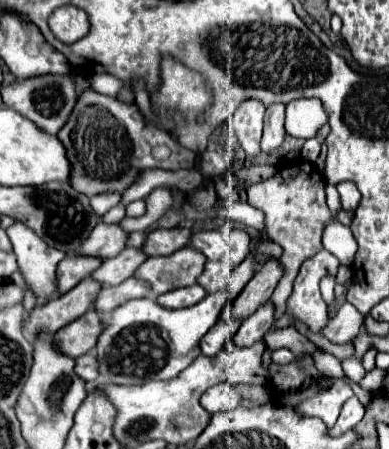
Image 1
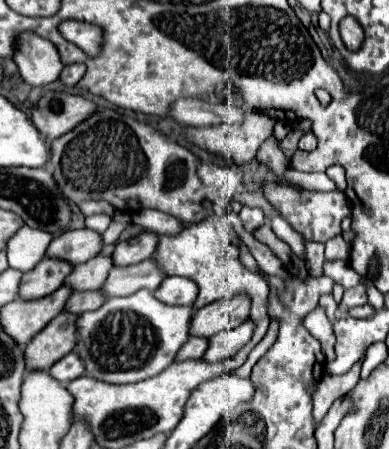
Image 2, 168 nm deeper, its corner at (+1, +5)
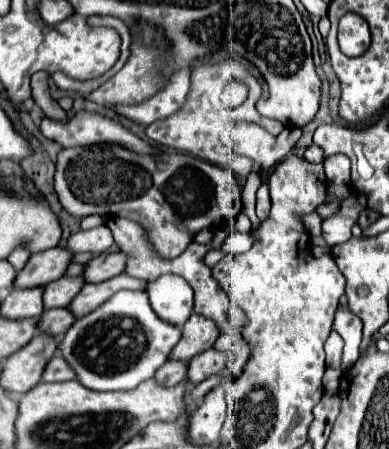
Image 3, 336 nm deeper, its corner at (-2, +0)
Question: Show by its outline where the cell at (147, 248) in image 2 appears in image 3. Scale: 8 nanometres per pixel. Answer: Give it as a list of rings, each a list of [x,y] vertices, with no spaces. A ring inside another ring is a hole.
[[[119,251],[101,253],[101,255],[91,257],[91,261],[87,261],[81,277],[85,283],[101,283],[101,281],[107,281],[107,279],[123,273],[125,263],[127,263],[127,259]]]

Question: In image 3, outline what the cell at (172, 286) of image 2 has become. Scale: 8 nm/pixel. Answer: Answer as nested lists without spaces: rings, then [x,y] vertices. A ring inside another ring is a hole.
[[[163,275],[155,281],[149,281],[145,291],[149,293],[151,307],[159,319],[179,329],[185,325],[193,311],[193,293],[183,277]]]

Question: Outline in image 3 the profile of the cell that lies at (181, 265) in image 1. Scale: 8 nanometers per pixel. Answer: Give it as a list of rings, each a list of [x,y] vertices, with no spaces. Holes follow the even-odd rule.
[[[117,275],[109,281],[103,283],[89,283],[83,285],[79,295],[75,295],[75,299],[67,305],[67,309],[75,315],[75,317],[83,317],[87,313],[91,313],[93,309],[97,309],[103,301],[107,301],[107,297],[111,297],[111,293],[117,293],[119,289],[145,289],[145,281],[143,279],[135,279],[129,275]]]

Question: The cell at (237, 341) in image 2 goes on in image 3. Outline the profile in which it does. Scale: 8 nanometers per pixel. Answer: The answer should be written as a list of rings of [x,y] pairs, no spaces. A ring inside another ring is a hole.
[[[207,349],[195,355],[187,365],[189,387],[195,387],[197,383],[205,381],[211,375],[219,375],[227,367],[229,361],[231,357],[227,357],[227,353],[215,353],[215,349]]]

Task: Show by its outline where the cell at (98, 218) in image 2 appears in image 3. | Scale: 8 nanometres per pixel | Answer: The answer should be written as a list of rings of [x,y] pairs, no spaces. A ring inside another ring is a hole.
[[[107,225],[89,229],[89,231],[79,231],[63,243],[63,247],[67,247],[69,251],[93,253],[93,255],[107,251],[111,245],[113,245],[113,237],[111,237],[111,231],[107,229]]]

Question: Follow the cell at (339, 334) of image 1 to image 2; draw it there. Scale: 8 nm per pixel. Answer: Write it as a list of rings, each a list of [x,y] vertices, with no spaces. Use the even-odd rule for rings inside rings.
[[[356,286],[356,288],[346,290],[342,302],[338,304],[338,314],[336,314],[336,318],[348,316],[348,310],[350,310],[350,308],[354,308],[354,306],[364,306],[366,302],[368,302],[368,300],[366,300],[364,286]]]

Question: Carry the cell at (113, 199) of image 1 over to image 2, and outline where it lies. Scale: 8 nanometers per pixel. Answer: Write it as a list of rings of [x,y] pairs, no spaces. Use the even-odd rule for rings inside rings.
[[[84,200],[82,204],[80,204],[80,210],[86,214],[86,216],[92,216],[92,214],[108,214],[108,216],[112,216],[114,214],[114,206],[110,204],[110,202],[106,202],[106,200]]]

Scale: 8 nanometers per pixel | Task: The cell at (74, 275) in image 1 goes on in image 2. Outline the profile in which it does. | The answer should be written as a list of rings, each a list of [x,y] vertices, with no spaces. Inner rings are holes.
[[[44,258],[38,262],[36,268],[22,276],[20,284],[20,298],[22,300],[36,300],[48,296],[48,292],[58,290],[66,276],[72,272],[72,264],[58,260],[58,258]]]

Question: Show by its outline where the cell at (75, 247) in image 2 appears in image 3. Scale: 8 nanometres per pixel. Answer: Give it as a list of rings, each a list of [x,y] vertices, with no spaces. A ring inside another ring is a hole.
[[[63,247],[31,255],[27,265],[15,275],[13,289],[43,287],[43,285],[63,277],[67,265],[71,263],[71,257],[73,257],[73,253],[69,253]]]

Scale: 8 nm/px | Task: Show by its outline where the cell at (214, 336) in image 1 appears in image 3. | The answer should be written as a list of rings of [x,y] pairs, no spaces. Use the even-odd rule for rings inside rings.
[[[167,361],[161,369],[155,373],[155,381],[163,387],[175,387],[187,377],[187,363],[177,363],[177,361]]]

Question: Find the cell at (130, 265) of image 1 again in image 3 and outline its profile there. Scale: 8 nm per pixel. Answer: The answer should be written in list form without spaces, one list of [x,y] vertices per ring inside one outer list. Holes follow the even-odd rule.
[[[61,277],[57,281],[51,281],[43,287],[43,305],[45,309],[55,309],[55,307],[67,307],[71,299],[79,293],[83,287],[81,277]]]

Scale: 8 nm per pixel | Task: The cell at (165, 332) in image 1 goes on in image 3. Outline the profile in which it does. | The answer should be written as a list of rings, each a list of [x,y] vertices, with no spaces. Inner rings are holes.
[[[121,289],[113,297],[109,297],[103,305],[99,305],[93,313],[79,317],[69,327],[65,337],[61,339],[59,349],[65,357],[65,361],[77,373],[79,383],[85,385],[87,389],[93,389],[93,391],[125,391],[125,389],[133,389],[135,385],[151,379],[155,375],[155,371],[167,361],[167,353],[177,345],[179,337],[181,337],[179,329],[175,329],[173,325],[167,325],[165,321],[159,321],[159,317],[155,317],[145,291]]]

